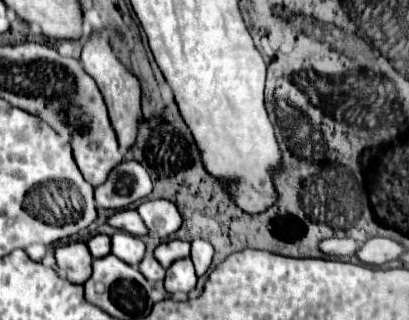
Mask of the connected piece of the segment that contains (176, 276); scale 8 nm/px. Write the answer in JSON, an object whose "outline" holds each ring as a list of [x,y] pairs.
{"outline":[[[178,259],[166,271],[164,287],[168,293],[188,293],[196,285],[196,273],[190,259]]]}

